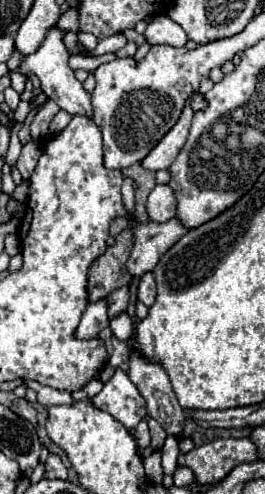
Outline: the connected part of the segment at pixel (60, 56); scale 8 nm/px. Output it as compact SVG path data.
M53 26L49 28L45 40L41 42L41 46L33 52L33 54L27 54L21 58L21 64L19 64L19 72L29 78L29 76L37 76L41 80L41 90L47 98L55 100L59 108L67 110L69 114L87 114L91 116L91 94L83 90L81 82L75 78L73 70L69 68L69 50L65 48L63 44L63 38L65 38L67 30L59 28L59 26Z

